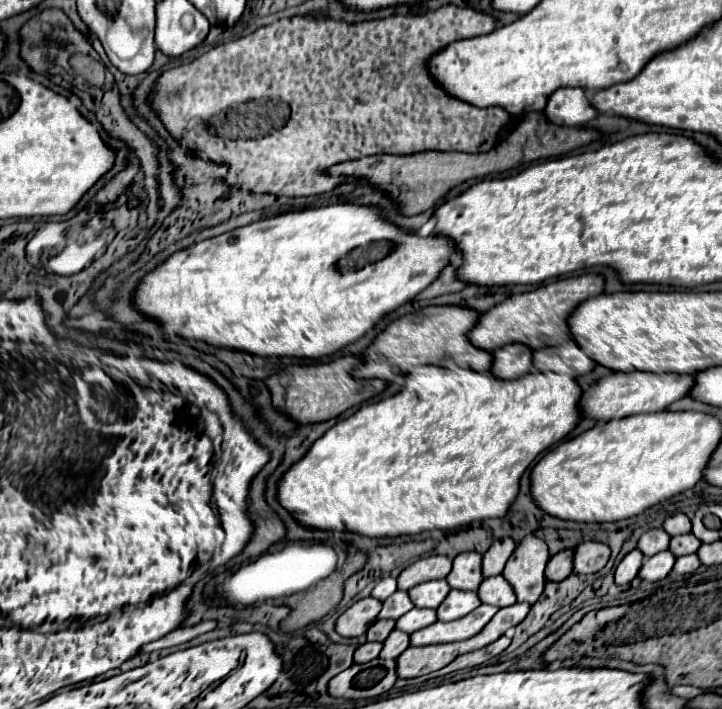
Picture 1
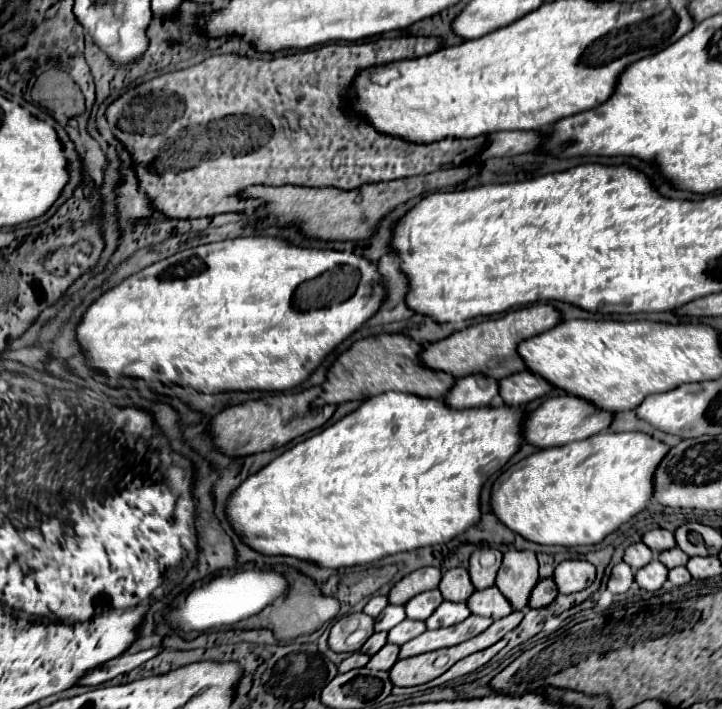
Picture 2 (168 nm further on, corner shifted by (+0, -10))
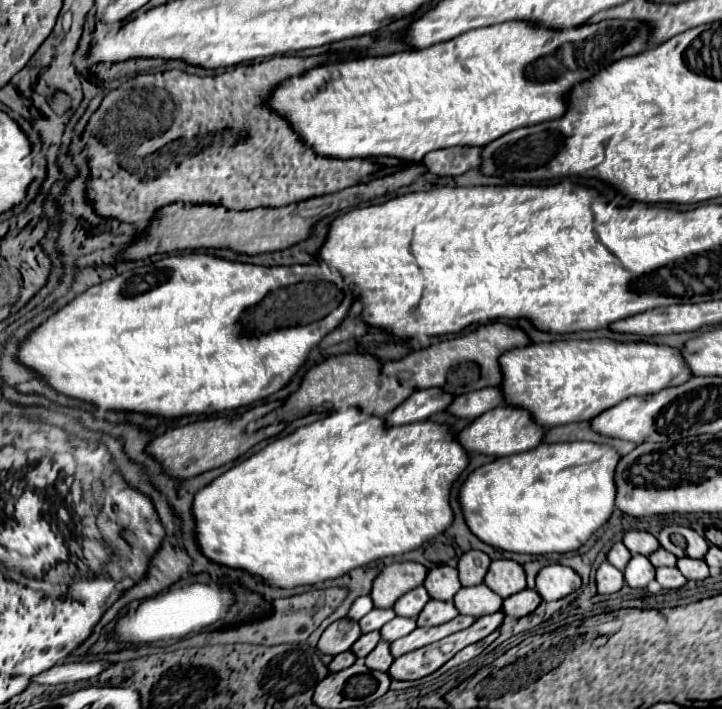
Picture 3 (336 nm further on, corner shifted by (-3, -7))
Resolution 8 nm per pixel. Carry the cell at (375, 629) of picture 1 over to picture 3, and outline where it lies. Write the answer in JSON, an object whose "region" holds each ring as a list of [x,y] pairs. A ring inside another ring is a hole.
{"region":[[[370,632],[370,634],[362,634],[354,644],[352,644],[352,652],[356,654],[356,658],[364,658],[368,656],[368,652],[380,642],[380,632]]]}

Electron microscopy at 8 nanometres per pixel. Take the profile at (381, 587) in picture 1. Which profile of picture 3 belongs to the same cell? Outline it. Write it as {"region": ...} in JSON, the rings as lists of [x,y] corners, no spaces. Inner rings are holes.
{"region":[[[358,596],[354,602],[352,602],[352,606],[350,606],[350,610],[348,610],[348,618],[350,620],[360,620],[364,614],[368,614],[372,610],[372,604],[370,604],[370,598],[368,596]]]}

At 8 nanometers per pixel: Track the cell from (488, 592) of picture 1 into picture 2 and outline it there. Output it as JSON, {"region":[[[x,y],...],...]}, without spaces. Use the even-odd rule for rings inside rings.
{"region":[[[497,587],[475,591],[471,595],[471,599],[467,599],[467,605],[469,605],[469,609],[471,609],[473,615],[491,617],[491,619],[507,617],[513,611],[511,603],[507,601],[507,597]]]}

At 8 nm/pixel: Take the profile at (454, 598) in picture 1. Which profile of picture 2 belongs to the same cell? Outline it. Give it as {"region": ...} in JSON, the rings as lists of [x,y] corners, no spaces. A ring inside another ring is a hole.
{"region":[[[443,601],[437,611],[425,621],[427,629],[441,629],[441,627],[451,627],[461,621],[465,621],[471,615],[467,603],[453,603],[453,601]]]}

